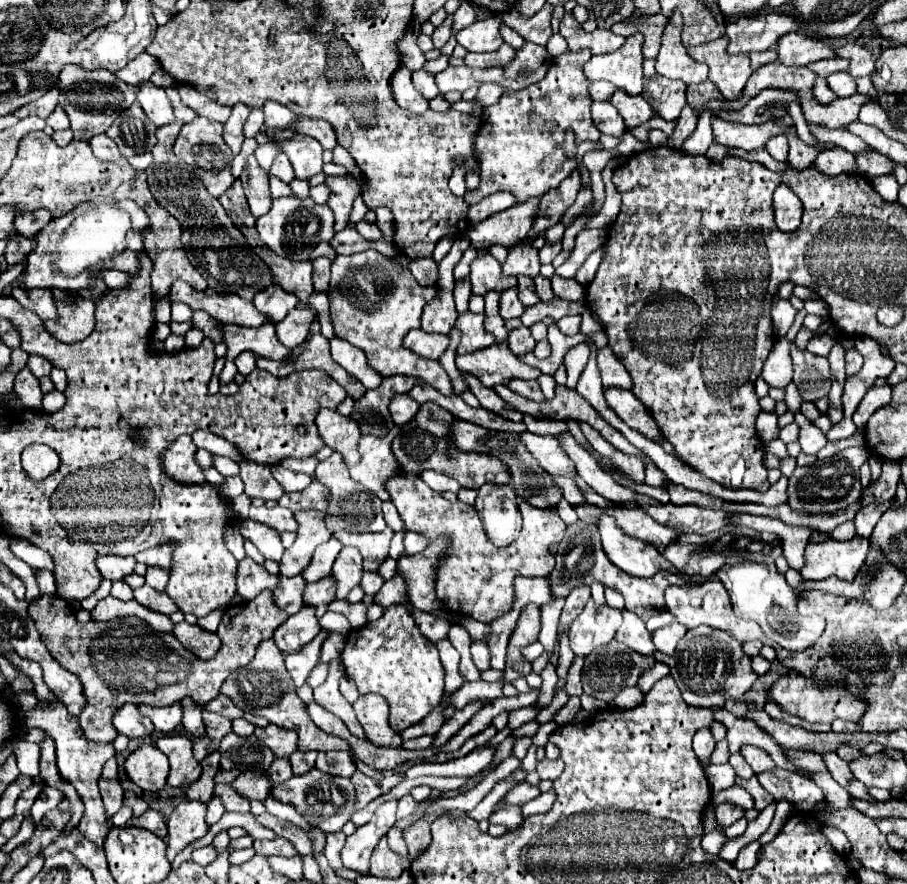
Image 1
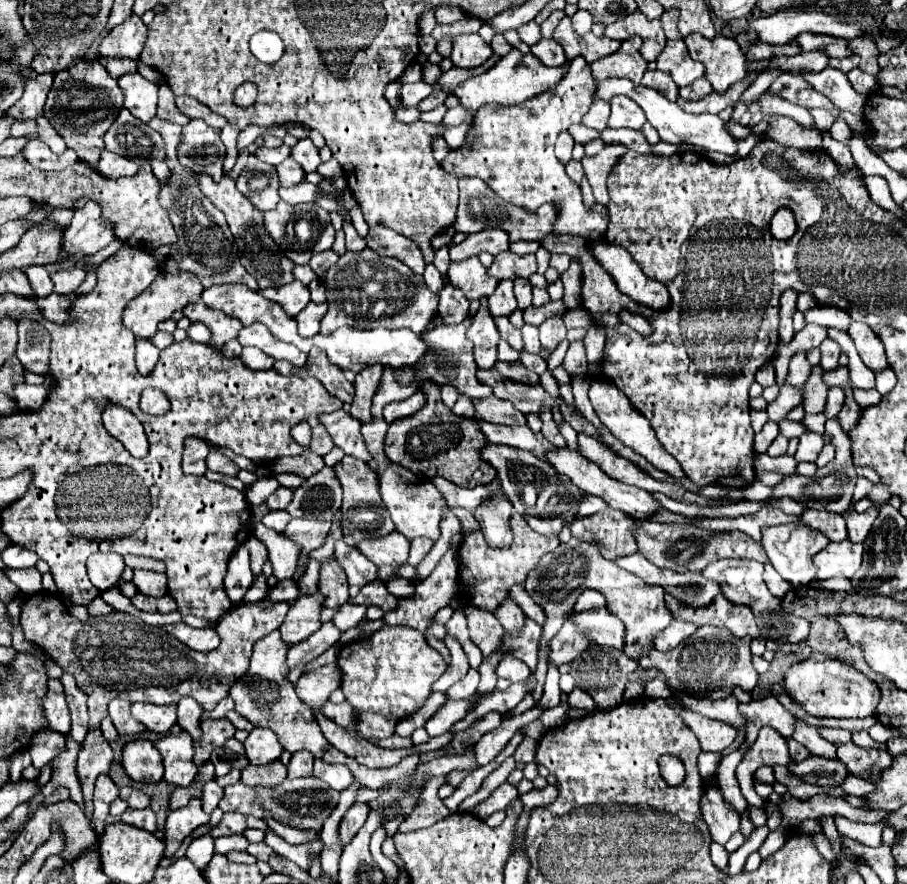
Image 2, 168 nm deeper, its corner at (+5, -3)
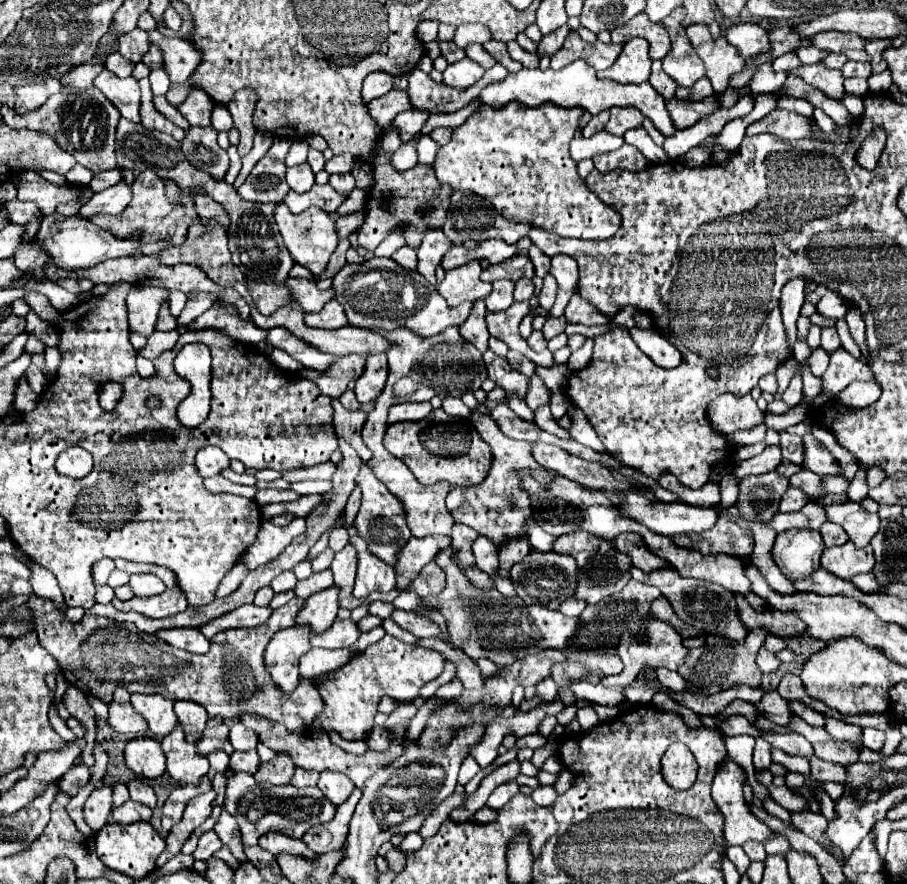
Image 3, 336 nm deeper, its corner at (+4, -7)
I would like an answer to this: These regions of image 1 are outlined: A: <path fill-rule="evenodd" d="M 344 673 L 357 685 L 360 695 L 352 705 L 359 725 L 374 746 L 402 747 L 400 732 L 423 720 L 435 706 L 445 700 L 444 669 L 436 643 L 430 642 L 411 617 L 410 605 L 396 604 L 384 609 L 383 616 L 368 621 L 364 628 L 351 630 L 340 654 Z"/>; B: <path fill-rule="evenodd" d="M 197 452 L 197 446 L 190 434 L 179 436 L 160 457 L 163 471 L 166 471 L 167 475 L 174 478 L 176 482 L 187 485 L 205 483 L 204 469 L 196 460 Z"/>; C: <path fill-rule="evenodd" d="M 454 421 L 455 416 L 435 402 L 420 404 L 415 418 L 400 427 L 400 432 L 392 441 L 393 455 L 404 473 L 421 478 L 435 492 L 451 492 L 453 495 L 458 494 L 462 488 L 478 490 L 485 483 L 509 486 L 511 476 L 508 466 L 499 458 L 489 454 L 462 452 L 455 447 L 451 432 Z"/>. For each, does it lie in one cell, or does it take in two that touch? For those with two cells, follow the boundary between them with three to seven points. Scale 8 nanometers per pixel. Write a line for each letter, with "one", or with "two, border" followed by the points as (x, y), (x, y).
A: two, border (360, 695), (368, 692), (379, 694), (388, 706), (388, 724), (399, 733)
B: one
C: two, border (417, 476), (426, 469), (438, 470), (452, 477), (462, 487)

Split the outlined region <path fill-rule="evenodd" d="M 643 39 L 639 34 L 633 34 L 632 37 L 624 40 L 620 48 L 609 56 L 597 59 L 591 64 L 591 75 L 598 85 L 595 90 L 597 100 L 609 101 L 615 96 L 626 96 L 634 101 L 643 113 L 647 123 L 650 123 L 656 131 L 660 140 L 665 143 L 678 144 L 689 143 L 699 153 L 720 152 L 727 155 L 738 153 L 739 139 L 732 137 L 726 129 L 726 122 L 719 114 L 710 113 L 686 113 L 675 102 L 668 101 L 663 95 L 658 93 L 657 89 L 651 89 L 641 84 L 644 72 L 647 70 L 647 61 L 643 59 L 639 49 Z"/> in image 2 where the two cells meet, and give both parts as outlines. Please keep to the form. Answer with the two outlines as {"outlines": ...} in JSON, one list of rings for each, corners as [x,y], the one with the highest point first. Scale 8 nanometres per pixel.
{"outlines":[[[[639,34],[624,40],[620,48],[609,56],[597,59],[591,64],[591,75],[596,82],[618,78],[628,79],[634,85],[641,84],[647,61],[643,59],[639,49],[643,39]]],[[[608,79],[598,82],[595,90],[595,98],[597,100],[609,101],[613,100],[615,96],[626,96],[630,100],[634,101],[643,113],[647,123],[650,123],[656,131],[660,140],[665,143],[678,144],[678,143],[689,143],[699,153],[707,152],[720,152],[727,155],[734,155],[738,153],[739,139],[732,137],[726,129],[726,122],[719,114],[710,113],[686,113],[682,108],[675,102],[668,101],[663,95],[658,93],[657,89],[651,89],[643,86],[642,84],[634,85],[628,79]]]]}

